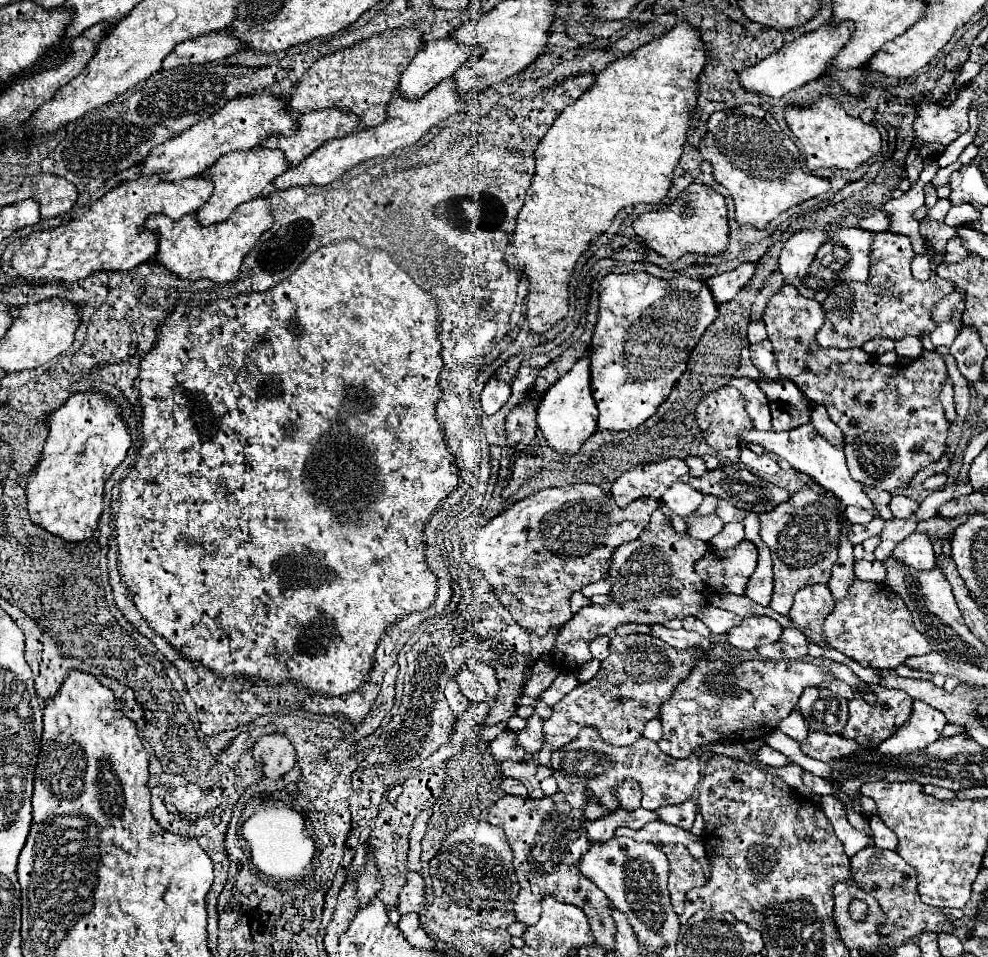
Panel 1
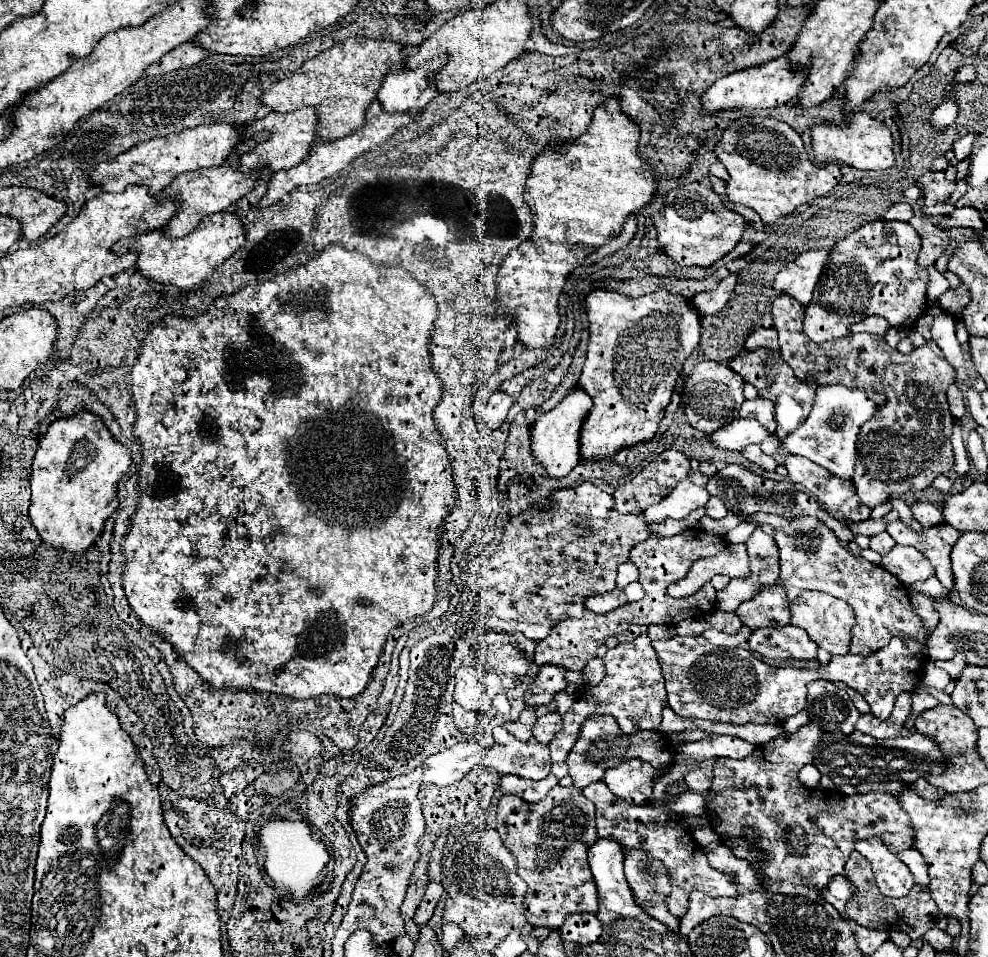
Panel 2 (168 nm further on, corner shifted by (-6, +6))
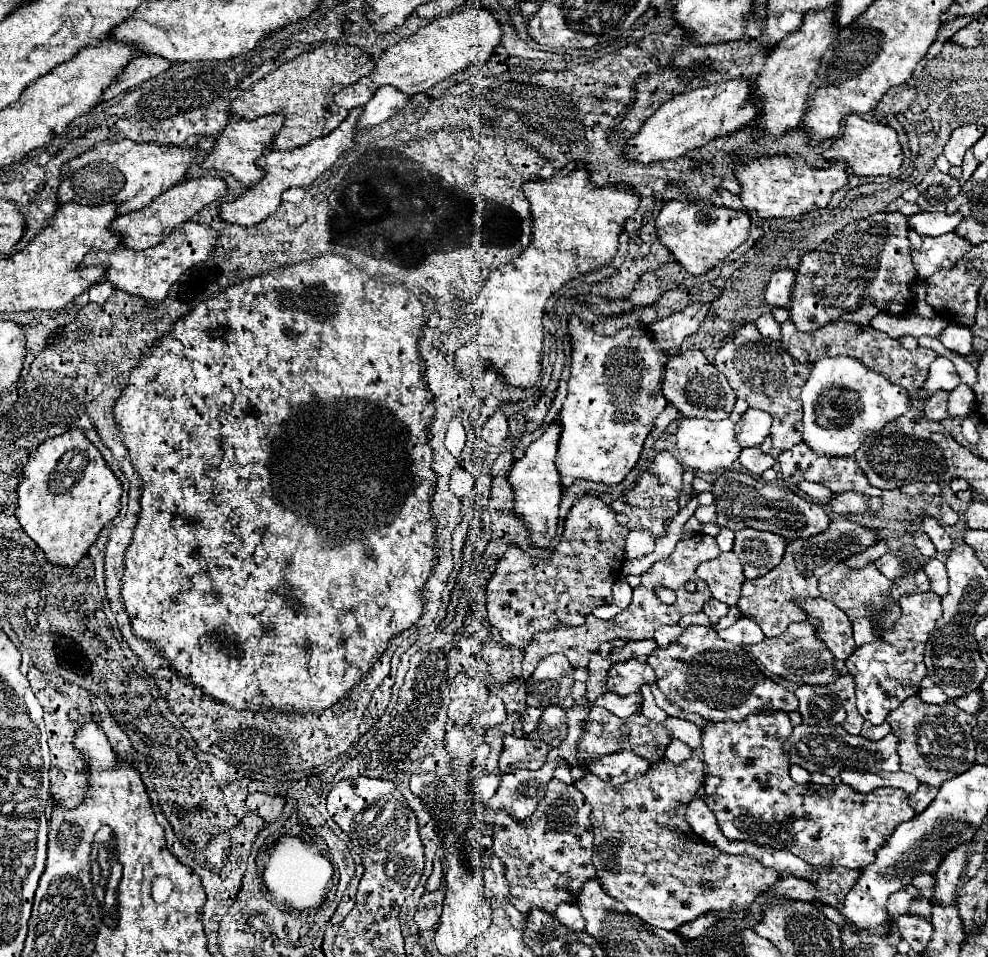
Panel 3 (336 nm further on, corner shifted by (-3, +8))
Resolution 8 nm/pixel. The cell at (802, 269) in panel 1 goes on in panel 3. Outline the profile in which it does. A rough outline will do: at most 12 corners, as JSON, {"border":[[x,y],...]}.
{"border":[[795,269],[775,271],[765,301],[787,307],[795,287]]}

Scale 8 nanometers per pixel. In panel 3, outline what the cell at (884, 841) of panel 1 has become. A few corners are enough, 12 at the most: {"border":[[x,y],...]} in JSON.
{"border":[[917,873],[911,881],[927,899],[933,897],[933,877]]}

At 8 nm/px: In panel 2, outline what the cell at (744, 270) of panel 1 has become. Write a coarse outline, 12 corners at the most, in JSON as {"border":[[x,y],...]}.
{"border":[[736,275],[716,291],[698,293],[690,305],[700,317],[718,313],[730,299]]}

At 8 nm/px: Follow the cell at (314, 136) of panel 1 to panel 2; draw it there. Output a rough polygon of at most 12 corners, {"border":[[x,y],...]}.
{"border":[[314,107],[268,113],[242,139],[268,133],[240,153],[242,169],[296,167],[316,145]]}

